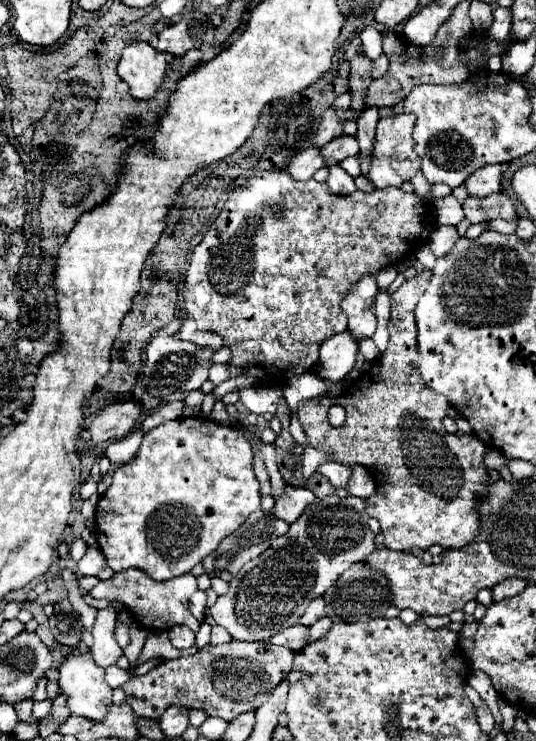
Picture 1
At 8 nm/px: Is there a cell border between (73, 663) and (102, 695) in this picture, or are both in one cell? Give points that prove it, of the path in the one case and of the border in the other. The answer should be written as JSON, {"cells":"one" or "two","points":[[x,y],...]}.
{"cells":"one","points":[[86,681]]}

